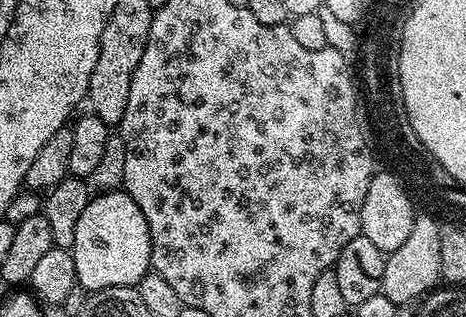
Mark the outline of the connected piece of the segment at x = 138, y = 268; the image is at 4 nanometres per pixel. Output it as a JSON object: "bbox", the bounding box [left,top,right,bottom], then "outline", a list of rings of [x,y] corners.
{"bbox":[70,191,151,291],"outline":[[[126,191],[92,196],[77,222],[77,236],[70,251],[77,267],[77,282],[88,291],[118,285],[138,286],[151,269],[151,236],[141,207],[133,203]]]}

